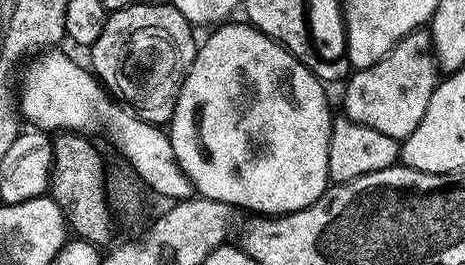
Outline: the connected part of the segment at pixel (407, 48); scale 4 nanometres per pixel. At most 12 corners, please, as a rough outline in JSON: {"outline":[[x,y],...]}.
{"outline":[[431,31],[347,81],[343,115],[399,142],[438,87]]}

